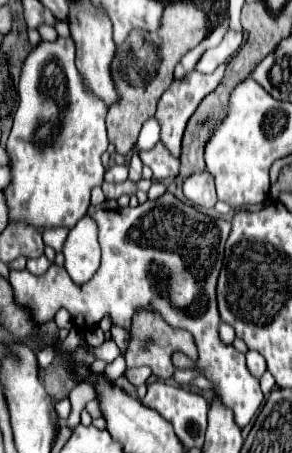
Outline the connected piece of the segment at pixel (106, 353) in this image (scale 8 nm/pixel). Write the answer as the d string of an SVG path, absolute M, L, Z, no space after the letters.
M110 339L110 341L104 341L100 347L91 347L86 344L85 340L80 343L80 347L85 347L90 351L96 359L102 359L102 361L106 361L106 363L112 363L114 359L118 359L120 355L122 355L122 351L118 349L118 345Z

